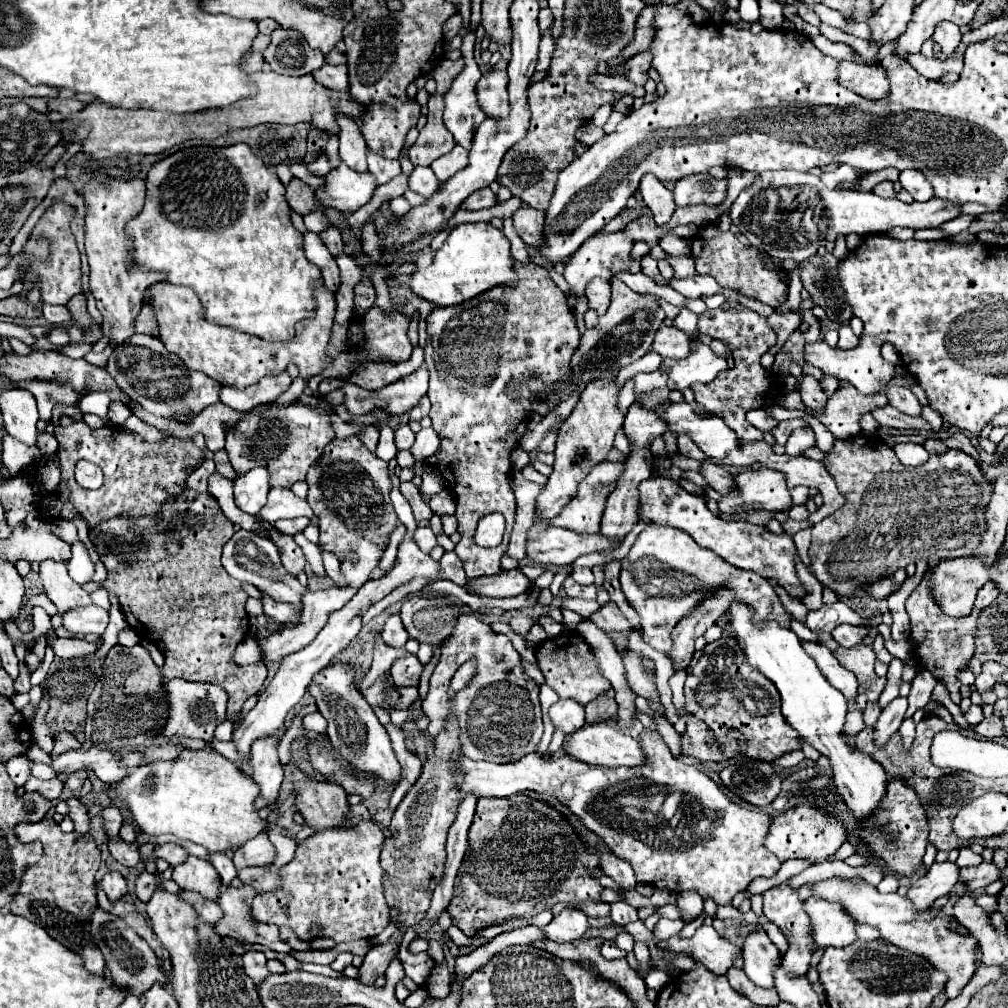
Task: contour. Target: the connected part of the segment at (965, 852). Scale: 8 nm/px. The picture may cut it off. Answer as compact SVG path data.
M962 847L960 849L960 855L958 855L958 861L956 861L956 865L958 867L968 867L968 865L978 865L978 863L982 863L982 857L980 855L974 855L968 847Z

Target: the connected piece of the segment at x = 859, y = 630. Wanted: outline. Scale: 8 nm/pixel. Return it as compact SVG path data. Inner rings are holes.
M850 623L838 625L838 627L832 631L832 637L834 637L836 643L842 645L842 647L852 647L852 645L860 643L866 635L868 635L868 629L866 629L866 627L854 627L854 625L850 625Z

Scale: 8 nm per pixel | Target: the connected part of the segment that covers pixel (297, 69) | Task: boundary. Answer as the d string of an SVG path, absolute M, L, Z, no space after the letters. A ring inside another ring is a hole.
M278 27L272 35L264 59L268 69L282 75L308 75L312 69L324 65L324 55L320 49L312 49L308 41L296 29Z

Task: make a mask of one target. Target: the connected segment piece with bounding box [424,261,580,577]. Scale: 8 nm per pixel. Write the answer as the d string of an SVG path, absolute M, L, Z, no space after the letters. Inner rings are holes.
M514 261L514 271L518 275L516 285L496 285L458 307L436 307L426 317L430 339L424 353L426 367L430 371L430 419L434 431L440 435L440 451L430 457L428 463L438 469L438 473L446 479L446 487L456 493L456 519L462 539L454 551L464 563L468 577L496 575L500 571L500 559L508 549L516 515L516 499L508 483L508 473L512 471L510 451L518 447L518 439L522 437L532 413L546 415L554 411L552 405L540 407L530 401L530 391L524 379L538 375L546 385L552 385L552 389L556 389L558 381L568 381L568 359L576 351L576 341L580 339L568 297L548 277L548 269L534 263L522 265L520 261ZM492 511L500 511L510 521L510 527L506 527L498 547L484 549L478 547L472 537L478 519Z

